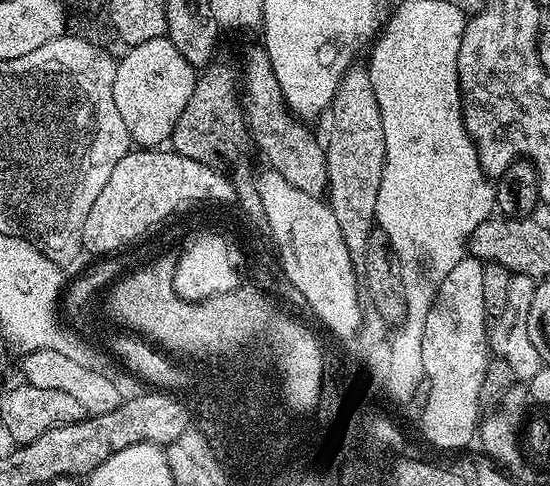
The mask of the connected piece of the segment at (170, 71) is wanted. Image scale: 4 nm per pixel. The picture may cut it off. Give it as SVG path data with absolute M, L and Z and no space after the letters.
M167 37L155 39L154 41L142 41L142 45L128 47L125 52L124 56L119 56L116 64L116 72L114 73L114 105L118 105L118 114L122 116L122 121L126 121L128 137L133 144L139 145L144 149L159 148L161 145L167 144L169 140L171 140L174 125L178 121L178 117L182 117L182 109L186 109L186 101L190 101L190 97L194 93L198 78L197 68L192 67L190 61L186 61L186 57L182 57L182 53L178 53L178 49L174 49L174 45Z

